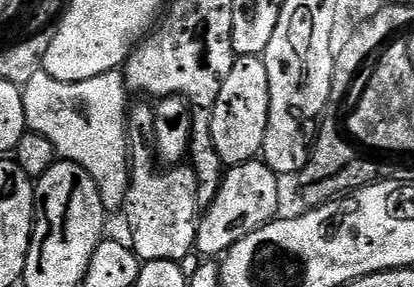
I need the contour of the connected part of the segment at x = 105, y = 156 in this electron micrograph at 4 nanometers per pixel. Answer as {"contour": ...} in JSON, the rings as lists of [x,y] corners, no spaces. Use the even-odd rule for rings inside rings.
{"contour":[[[116,70],[85,81],[57,81],[45,71],[35,73],[23,88],[23,109],[27,113],[28,130],[39,133],[55,145],[62,160],[79,165],[91,173],[95,185],[99,185],[99,197],[103,197],[106,209],[120,208],[127,197],[131,174],[131,139],[125,136],[127,107],[125,111],[125,80]]]}

